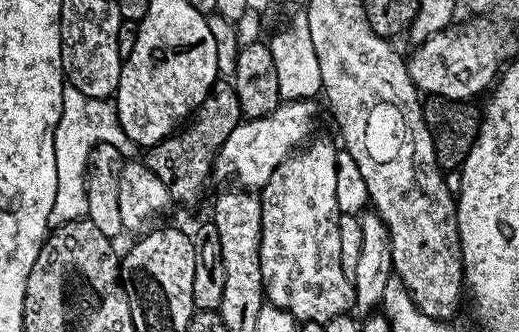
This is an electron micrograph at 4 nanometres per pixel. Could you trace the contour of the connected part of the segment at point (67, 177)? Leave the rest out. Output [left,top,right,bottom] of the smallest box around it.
[48,87,132,229]

